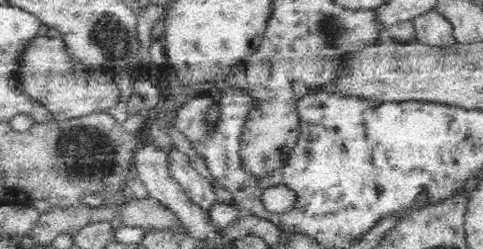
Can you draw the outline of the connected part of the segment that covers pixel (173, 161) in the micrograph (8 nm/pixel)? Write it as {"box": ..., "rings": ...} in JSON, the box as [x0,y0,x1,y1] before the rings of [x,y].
{"box":[168,147,218,210],"rings":[[[174,147],[172,151],[168,151],[168,156],[171,174],[184,187],[184,191],[196,205],[209,210],[218,203],[216,193],[214,193],[214,184],[210,184],[206,178],[192,168],[190,158],[185,153]]]}

